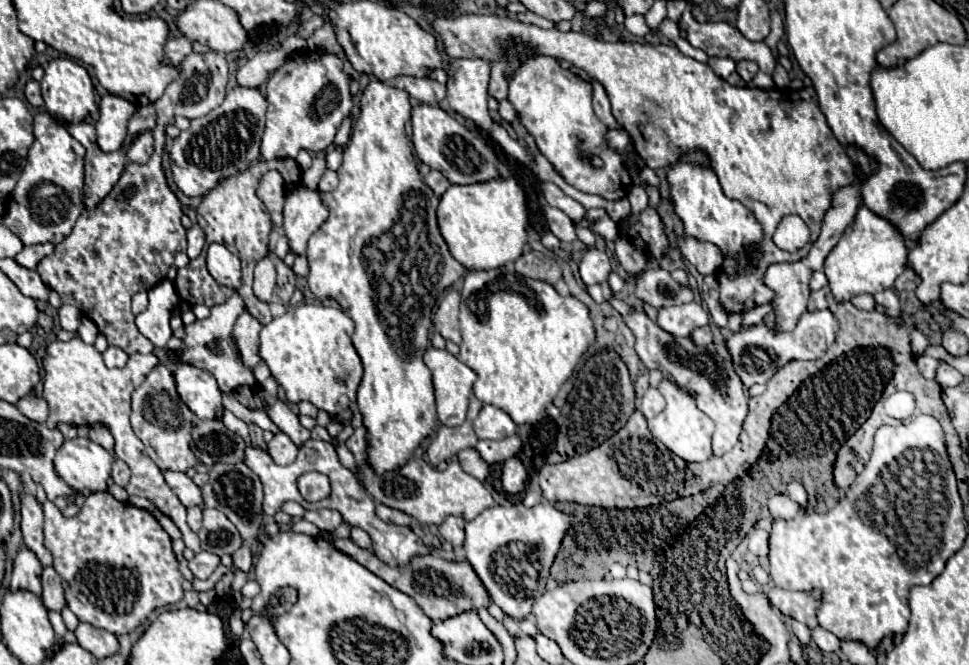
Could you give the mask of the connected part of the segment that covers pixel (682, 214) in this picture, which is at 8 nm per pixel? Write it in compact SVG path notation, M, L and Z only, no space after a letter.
M679 162L667 172L671 184L671 198L675 202L675 212L685 224L685 234L697 240L713 242L725 256L735 256L745 244L757 244L763 238L759 222L745 212L739 200L729 200L711 168L701 168L689 162Z

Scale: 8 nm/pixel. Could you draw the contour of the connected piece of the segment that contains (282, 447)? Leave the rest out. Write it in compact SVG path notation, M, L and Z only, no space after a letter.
M279 432L279 434L275 434L273 440L267 444L267 452L269 452L269 456L271 456L277 464L285 466L285 464L291 464L291 462L295 460L297 446L293 444L293 440L291 440L287 434Z

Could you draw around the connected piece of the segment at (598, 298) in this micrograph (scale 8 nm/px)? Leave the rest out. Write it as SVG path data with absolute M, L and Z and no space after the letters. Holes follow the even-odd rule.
M607 282L603 284L595 284L595 286L587 286L587 292L591 294L591 298L597 303L603 303L609 300L609 294L613 294ZM607 296L607 298L605 298Z

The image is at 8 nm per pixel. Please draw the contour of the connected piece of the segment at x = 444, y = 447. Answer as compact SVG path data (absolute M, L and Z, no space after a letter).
M473 396L467 412L467 420L461 426L449 428L449 426L439 426L429 448L427 448L427 458L431 466L437 466L443 460L449 460L453 454L465 450L465 448L475 448L479 438L473 432L473 420L477 418L481 410L481 402Z

